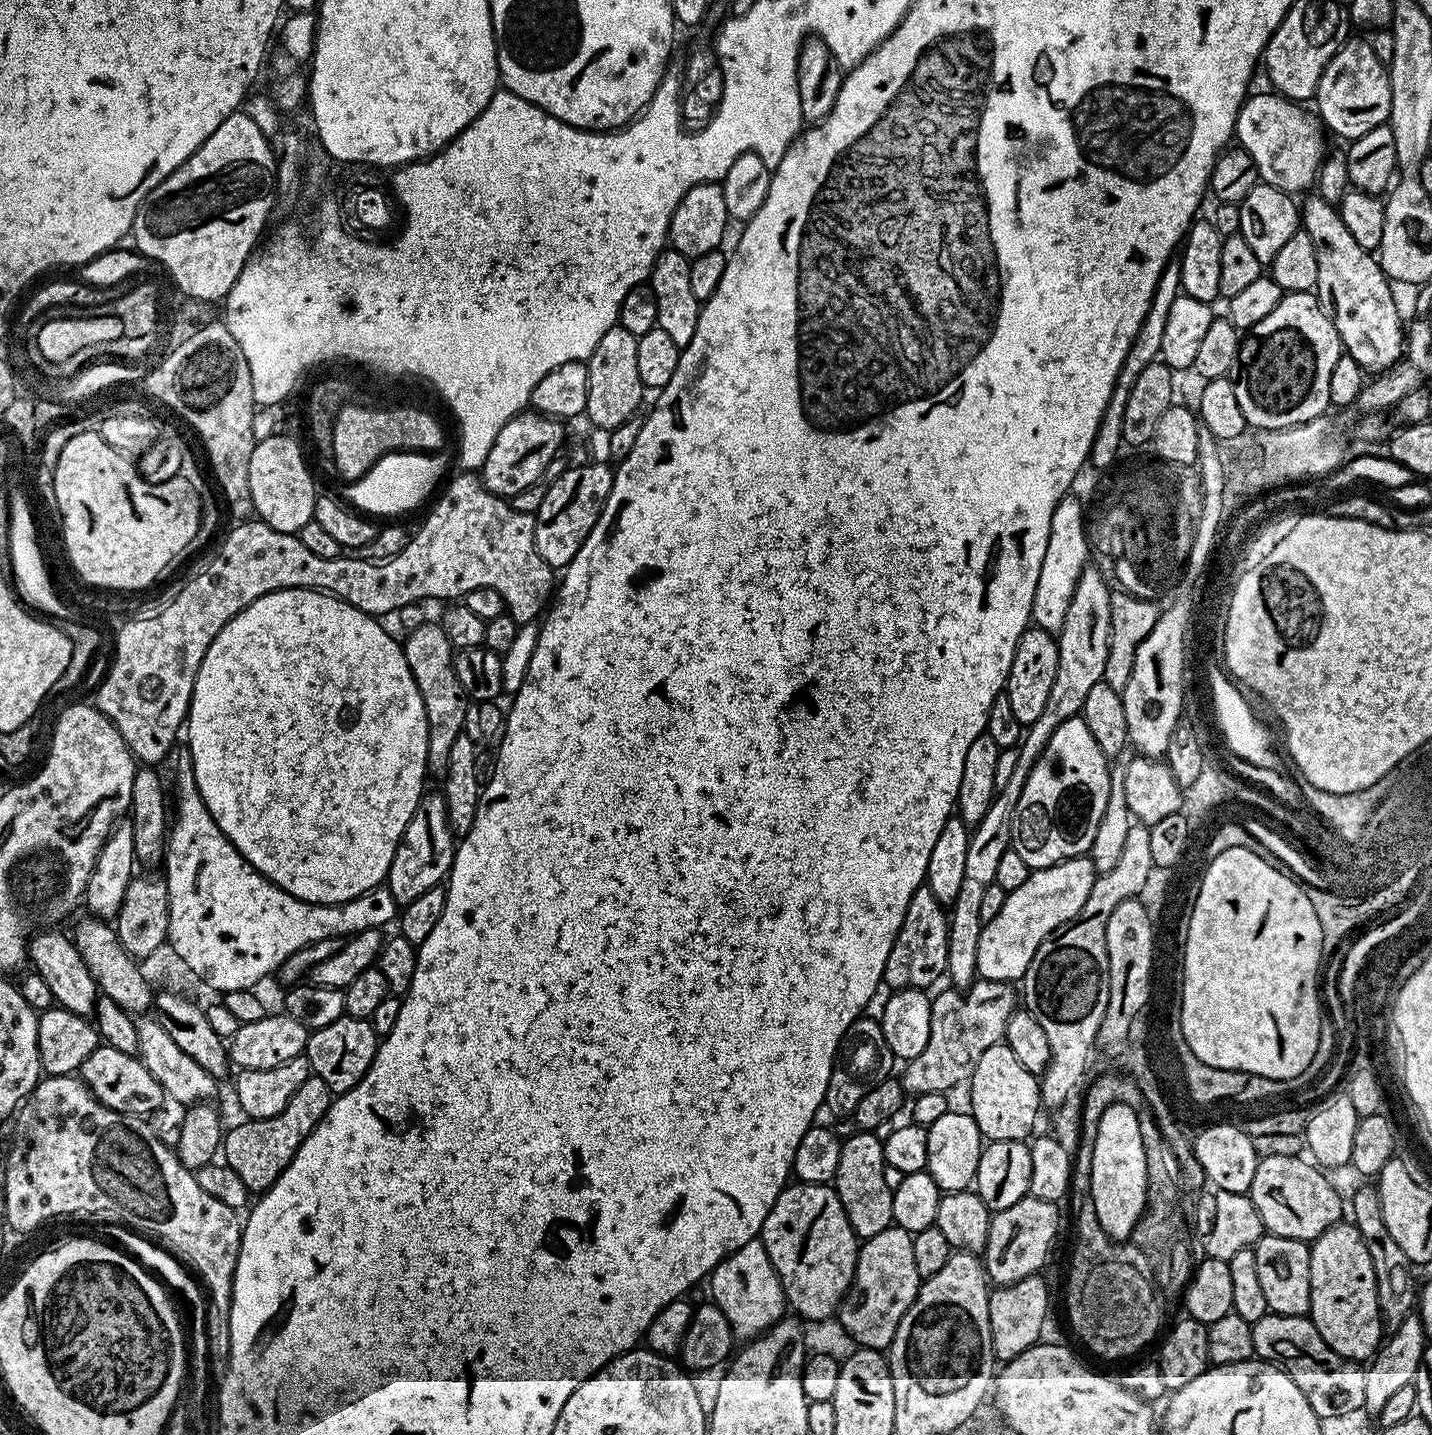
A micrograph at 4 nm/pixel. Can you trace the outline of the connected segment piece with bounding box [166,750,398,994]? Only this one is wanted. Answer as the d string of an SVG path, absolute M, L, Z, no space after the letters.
M180 750L176 756L176 821L170 824L166 843L168 864L168 938L178 957L202 983L208 984L216 994L234 990L255 989L259 980L270 977L284 960L295 951L331 936L349 937L362 930L383 929L397 919L398 905L387 886L381 886L354 898L345 904L311 904L294 898L277 884L273 884L241 854L214 822L206 802L200 797L198 782L194 778L192 753Z

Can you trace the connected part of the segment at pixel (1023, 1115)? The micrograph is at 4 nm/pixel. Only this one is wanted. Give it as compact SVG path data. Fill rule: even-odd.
M1007 1042L990 1046L990 1050L986 1050L982 1058L978 1058L978 1066L974 1066L974 1074L966 1091L972 1099L970 1115L985 1141L1027 1141L1037 1131L1036 1119L1040 1116L1040 1108L1042 1109L1040 1080L1030 1074L1030 1070L1022 1066L1022 1062L1018 1062L1014 1050L1010 1050Z

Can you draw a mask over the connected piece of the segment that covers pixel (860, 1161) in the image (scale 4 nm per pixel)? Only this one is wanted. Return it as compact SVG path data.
M852 1132L849 1137L849 1140L845 1139L840 1145L834 1187L842 1202L842 1210L846 1210L850 1226L857 1237L865 1241L874 1234L882 1234L882 1230L893 1227L893 1185L888 1184L889 1173L884 1163L883 1139L876 1132Z

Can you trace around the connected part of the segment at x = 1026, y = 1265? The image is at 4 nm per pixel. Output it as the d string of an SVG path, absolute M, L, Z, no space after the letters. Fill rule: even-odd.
M1031 1194L1023 1196L1014 1206L1006 1210L995 1213L990 1222L990 1234L982 1253L984 1271L987 1278L993 1285L1003 1286L1013 1284L1027 1276L1037 1275L1041 1271L1040 1267L1048 1260L1048 1255L1052 1252L1052 1243L1056 1240L1056 1235L1060 1232L1060 1212L1056 1204L1046 1202L1042 1198L1034 1198Z

